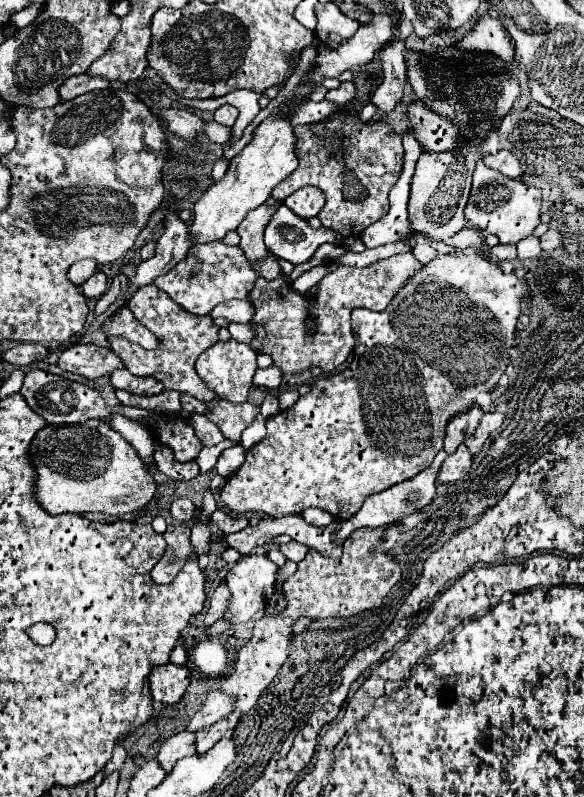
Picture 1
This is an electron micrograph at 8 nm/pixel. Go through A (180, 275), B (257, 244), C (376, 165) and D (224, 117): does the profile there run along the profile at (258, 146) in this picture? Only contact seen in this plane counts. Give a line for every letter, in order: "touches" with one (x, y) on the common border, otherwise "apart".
A: touches (206, 242)
B: touches (251, 211)
C: touches (294, 168)
D: apart

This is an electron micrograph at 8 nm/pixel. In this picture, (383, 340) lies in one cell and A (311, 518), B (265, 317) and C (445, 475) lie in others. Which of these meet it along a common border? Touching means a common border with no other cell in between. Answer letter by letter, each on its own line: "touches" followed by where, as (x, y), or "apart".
A: touches (322, 509)
B: touches (391, 299)
C: apart

